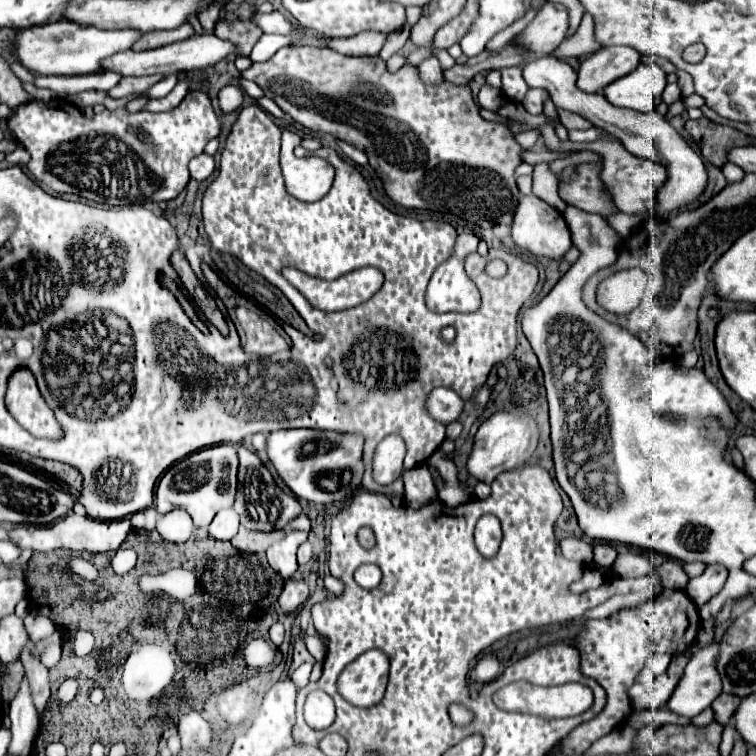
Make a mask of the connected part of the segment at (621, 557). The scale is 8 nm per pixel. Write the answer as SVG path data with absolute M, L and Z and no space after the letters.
M628 547L618 553L612 569L622 577L642 577L642 575L653 573L657 566L652 565L642 553Z

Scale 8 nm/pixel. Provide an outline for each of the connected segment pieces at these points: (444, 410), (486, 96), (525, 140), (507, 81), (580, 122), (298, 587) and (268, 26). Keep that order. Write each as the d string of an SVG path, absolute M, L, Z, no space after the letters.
M438 387L430 393L432 397L428 399L428 411L434 419L442 421L442 423L452 423L456 421L456 417L460 417L464 401L452 391L452 389L444 389Z
M484 83L480 93L478 93L478 103L482 109L488 109L488 111L498 111L498 107L504 103L504 95L500 89Z
M525 129L524 131L515 134L517 143L524 150L532 148L536 144L538 137L539 133L535 129Z
M506 67L500 73L502 73L502 91L504 91L504 95L512 101L522 101L528 87L526 87L526 81L522 79L520 67Z
M558 109L558 117L566 129L590 129L592 127L592 123L588 123L584 117L578 117L578 113L568 113L566 109Z
M292 577L284 583L284 591L278 597L280 607L284 609L286 615L292 615L298 605L302 605L308 599L308 585L300 577Z
M272 11L272 13L256 13L254 15L254 25L258 25L262 29L262 33L280 33L280 35L288 35L292 25L290 21L278 13L278 11Z

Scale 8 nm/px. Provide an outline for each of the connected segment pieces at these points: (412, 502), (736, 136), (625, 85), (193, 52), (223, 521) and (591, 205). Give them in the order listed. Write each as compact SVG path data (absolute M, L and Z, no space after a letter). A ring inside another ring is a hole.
M424 463L404 473L404 487L406 487L404 499L410 507L422 507L424 503L436 499L436 487L428 471L428 465Z
M706 117L696 119L696 121L688 119L684 123L684 129L696 141L696 145L700 147L704 159L710 161L718 169L728 163L730 149L754 143L752 137L748 137L748 135L744 135L744 133L732 129L732 127L716 125Z
M640 63L626 77L610 83L610 89L604 89L604 97L616 107L646 113L662 103L664 87L666 73L654 63Z
M214 33L208 35L192 35L186 41L174 43L174 45L164 45L160 49L152 49L152 51L124 51L124 53L116 53L112 57L108 57L106 61L102 61L102 69L106 71L116 71L120 75L168 75L168 73L190 73L190 71L204 71L220 61L224 61L228 55L236 53L236 45L232 41L224 41L220 37L216 37Z
M222 509L222 511L214 517L214 521L210 523L208 533L210 533L214 539L230 541L230 539L238 533L238 525L240 525L240 517L236 517L236 511L234 511L234 509Z
M584 163L576 169L576 173L570 177L568 185L560 183L560 197L582 209L582 211L590 211L590 213L598 213L602 217L608 217L612 213L616 213L612 201L608 199L608 195L602 189L602 181L600 177L600 167L602 165L592 165L592 163Z

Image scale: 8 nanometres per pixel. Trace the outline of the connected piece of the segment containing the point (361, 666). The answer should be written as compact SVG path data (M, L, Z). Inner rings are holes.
M366 651L338 677L338 691L358 707L370 707L384 697L388 681L388 657L382 651Z

